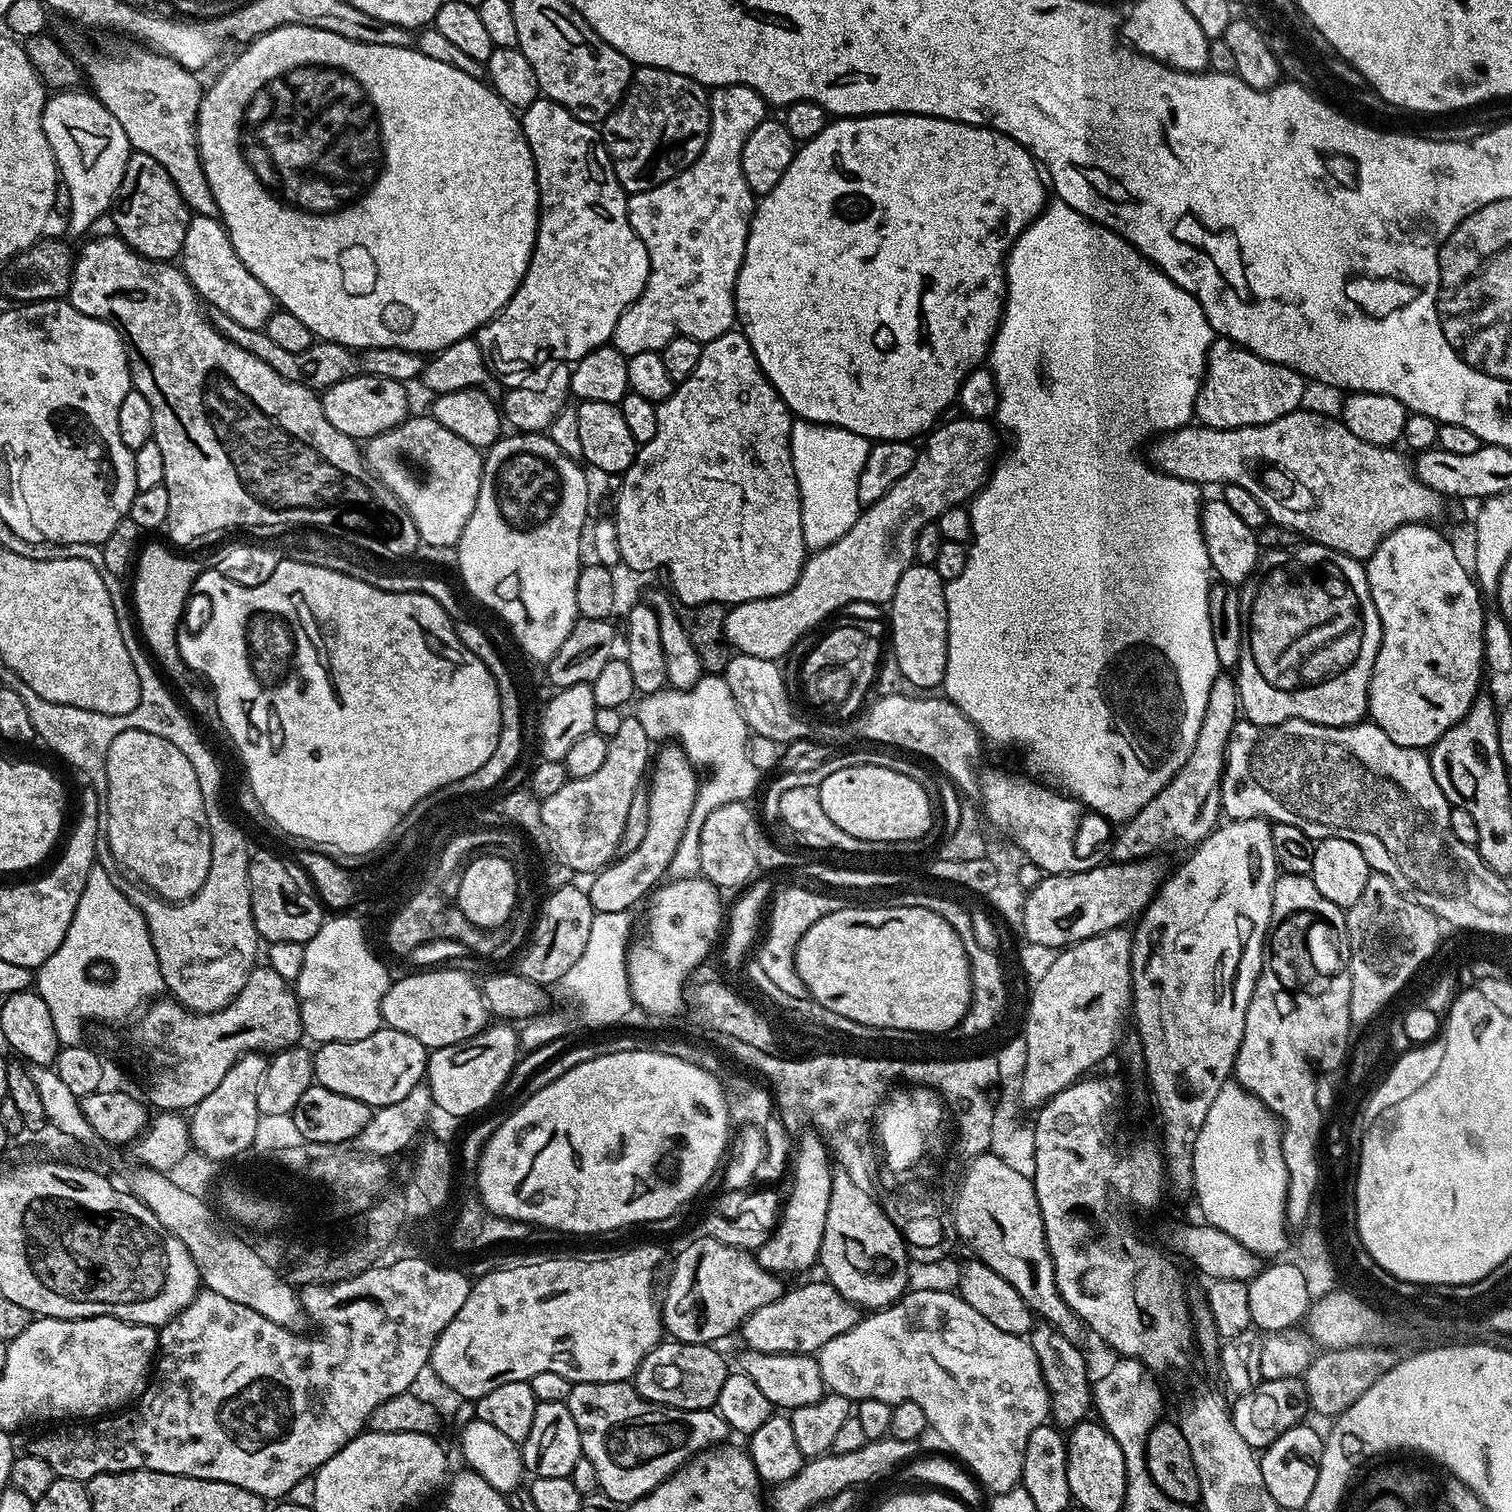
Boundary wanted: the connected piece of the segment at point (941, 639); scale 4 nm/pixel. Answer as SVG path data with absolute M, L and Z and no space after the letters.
M913 563L912 567L904 571L902 578L898 578L898 586L890 601L890 609L892 608L890 638L892 634L892 648L896 651L896 664L900 667L901 674L916 688L939 689L944 682L948 661L948 611L944 597L945 583L935 567Z

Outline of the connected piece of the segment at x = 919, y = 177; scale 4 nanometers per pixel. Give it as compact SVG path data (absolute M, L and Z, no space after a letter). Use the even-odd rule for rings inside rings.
M881 114L836 118L828 123L822 134L801 143L778 186L759 197L748 228L744 261L736 279L739 327L758 358L758 366L774 390L778 390L793 417L809 420L811 424L845 428L865 436L870 442L911 441L919 432L927 433L959 397L961 382L985 363L992 337L1004 315L1008 250L1044 211L1043 183L1036 157L1004 133L937 116Z

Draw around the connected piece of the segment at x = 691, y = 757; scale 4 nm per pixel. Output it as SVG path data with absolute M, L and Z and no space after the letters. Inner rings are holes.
M705 674L693 688L687 690L668 686L658 692L641 695L635 701L635 708L635 719L647 721L648 716L660 716L661 726L670 732L676 732L676 740L694 769L709 768L712 771L708 780L699 781L693 813L690 814L689 825L678 846L680 860L684 860L684 856L696 856L696 832L702 832L700 820L706 822L714 810L727 803L740 801L740 792L744 792L744 780L748 780L748 763L753 757L748 752L750 729L744 721L740 703L734 698L723 675Z

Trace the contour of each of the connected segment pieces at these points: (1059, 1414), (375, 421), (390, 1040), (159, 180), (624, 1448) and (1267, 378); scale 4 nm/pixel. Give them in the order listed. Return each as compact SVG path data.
M1037 1319L1032 1325L1030 1343L1038 1358L1038 1366L1042 1370L1042 1378L1048 1391L1051 1423L1060 1430L1071 1430L1089 1415L1093 1407L1088 1364L1073 1341L1068 1340L1042 1319Z
M367 374L346 378L346 382L323 389L324 413L326 418L330 418L330 426L334 426L334 430L342 430L342 434L357 442L367 442L409 419L408 392L404 388L407 387L394 378L378 378Z
M381 1026L369 1037L358 1041L330 1041L321 1043L314 1052L315 1083L326 1090L334 1090L334 1094L346 1094L346 1098L358 1098L358 1102L367 1104L375 1110L382 1106L390 1106L394 1102L402 1102L410 1090L421 1087L428 1070L430 1049L418 1038L410 1038L410 1034L402 1034L402 1030L394 1030Z
M133 151L129 155L116 199L112 201L111 216L120 239L146 259L171 261L179 257L190 211L170 174L150 154Z
M586 1382L573 1383L567 1401L570 1414L574 1414L574 1423L578 1425L580 1450L582 1455L594 1465L594 1474L598 1474L599 1491L610 1494L614 1502L621 1506L633 1504L638 1498L650 1494L662 1481L670 1478L683 1468L693 1456L723 1445L730 1436L728 1423L715 1410L700 1409L687 1412L682 1409L654 1406L644 1400L636 1392L631 1383L618 1382Z
M1216 338L1208 347L1208 364L1204 367L1204 379L1200 381L1194 416L1205 428L1245 428L1274 422L1303 405L1300 403L1304 400L1304 384L1306 385L1305 377L1293 368L1264 360L1250 349L1241 348L1227 338Z

